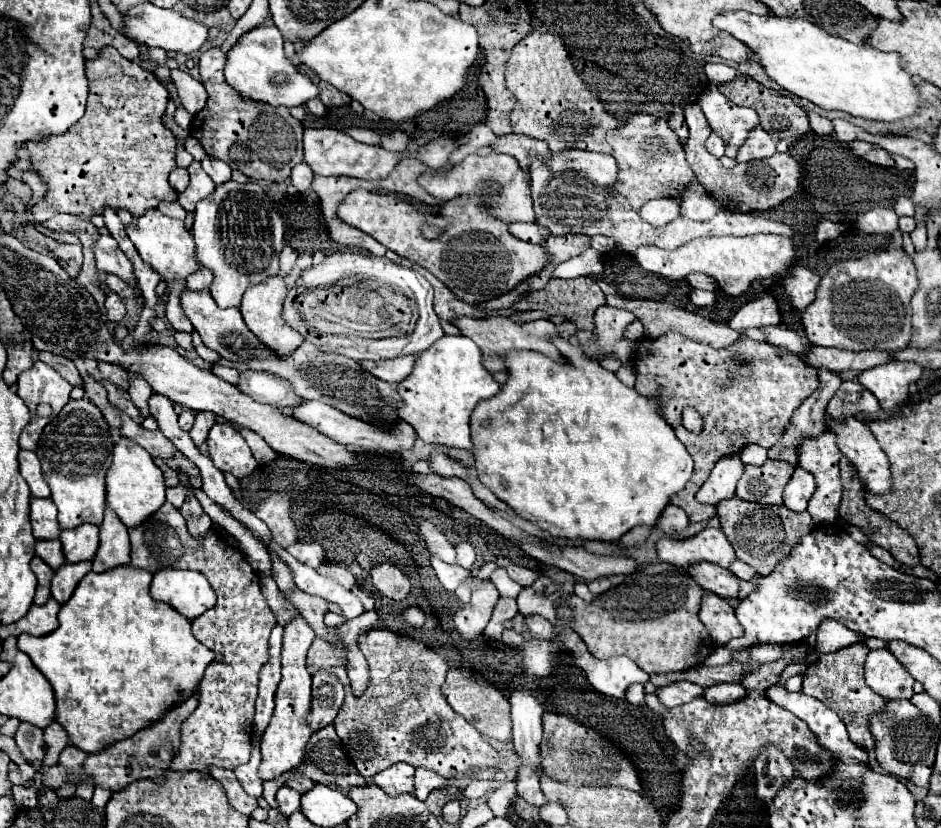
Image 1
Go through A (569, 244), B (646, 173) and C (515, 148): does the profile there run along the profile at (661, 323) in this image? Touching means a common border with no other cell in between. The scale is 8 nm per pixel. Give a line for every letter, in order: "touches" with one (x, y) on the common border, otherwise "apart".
A: apart
B: apart
C: apart

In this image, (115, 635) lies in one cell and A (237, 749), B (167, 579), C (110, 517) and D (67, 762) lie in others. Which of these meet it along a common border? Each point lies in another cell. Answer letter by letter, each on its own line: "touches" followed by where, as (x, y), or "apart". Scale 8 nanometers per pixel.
A: touches (207, 647)
B: touches (165, 602)
C: touches (110, 569)
D: touches (79, 748)

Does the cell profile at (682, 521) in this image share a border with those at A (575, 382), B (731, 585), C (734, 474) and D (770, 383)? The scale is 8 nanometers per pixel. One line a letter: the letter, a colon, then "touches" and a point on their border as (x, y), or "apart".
A: touches (661, 513)
B: apart
C: apart
D: touches (683, 511)

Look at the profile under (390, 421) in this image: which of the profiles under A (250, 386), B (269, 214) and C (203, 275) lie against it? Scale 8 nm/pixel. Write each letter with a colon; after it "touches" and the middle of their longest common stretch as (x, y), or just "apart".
A: touches (279, 377)
B: touches (220, 305)
C: touches (198, 291)

